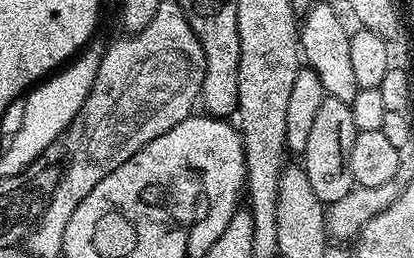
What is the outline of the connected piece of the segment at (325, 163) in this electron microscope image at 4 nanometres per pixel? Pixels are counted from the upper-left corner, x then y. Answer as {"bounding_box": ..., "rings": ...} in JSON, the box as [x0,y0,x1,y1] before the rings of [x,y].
{"bounding_box":[300,96,358,206],"rings":[[[329,96],[324,99],[324,103],[320,103],[320,111],[316,115],[312,131],[308,134],[308,147],[300,157],[304,162],[308,183],[312,183],[312,191],[316,191],[316,199],[320,199],[323,206],[336,204],[355,188],[350,168],[346,164],[348,155],[352,155],[352,143],[358,132],[356,123],[352,123],[349,104]]]}

